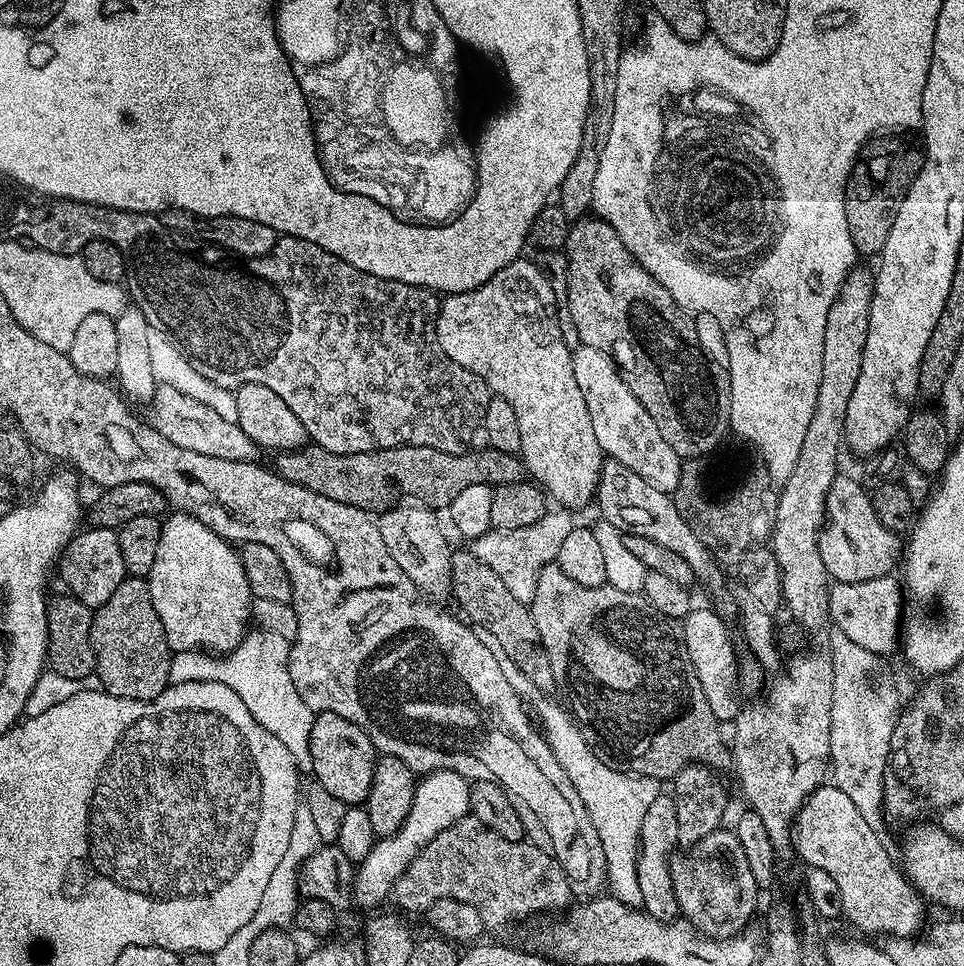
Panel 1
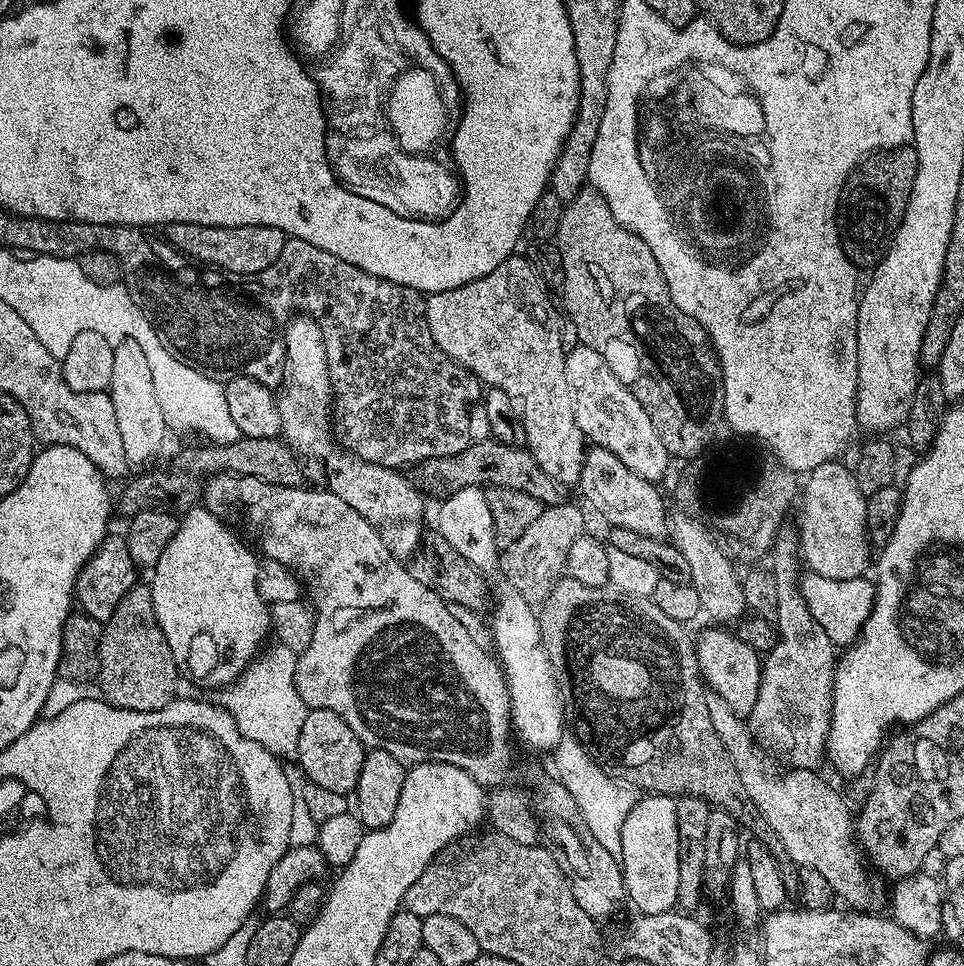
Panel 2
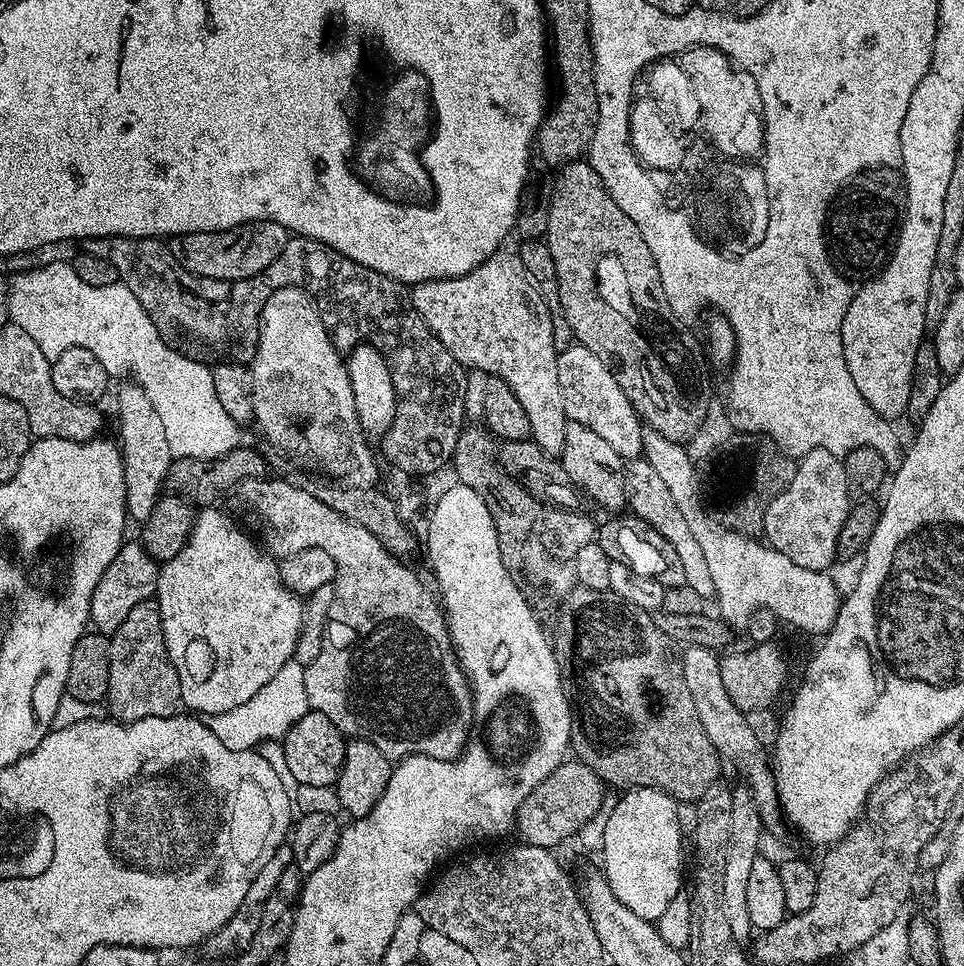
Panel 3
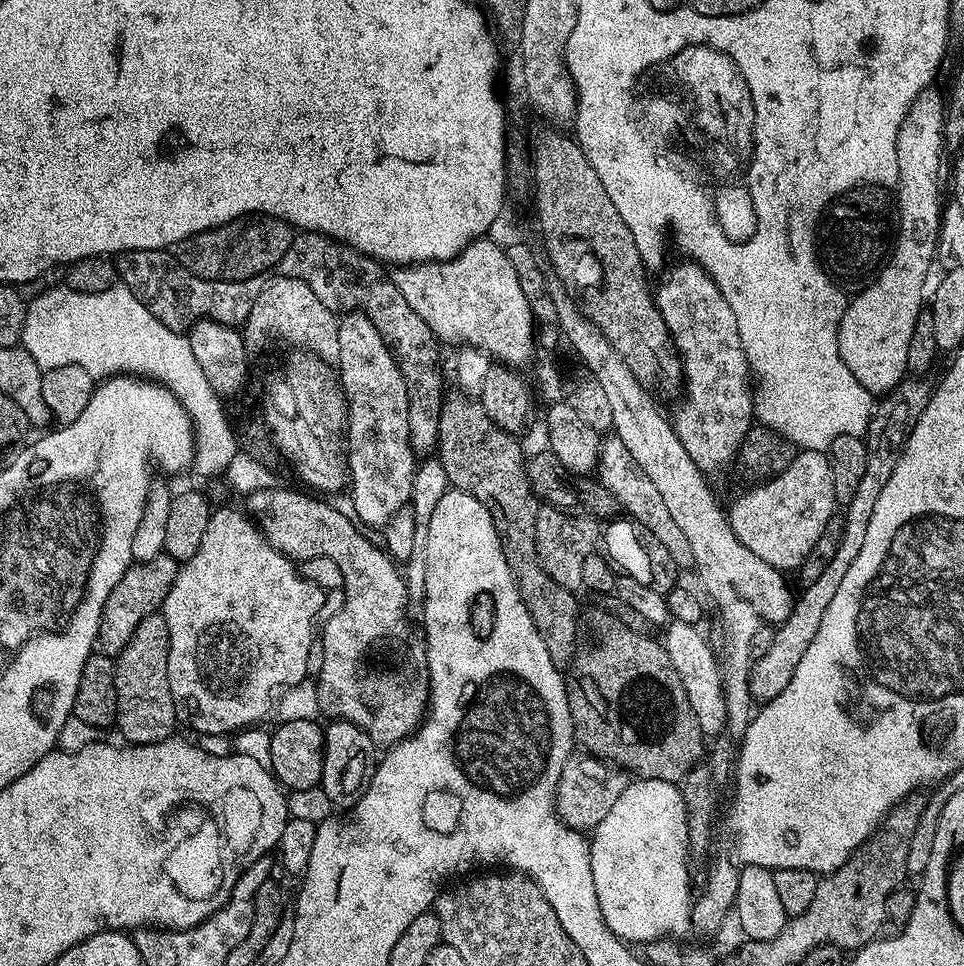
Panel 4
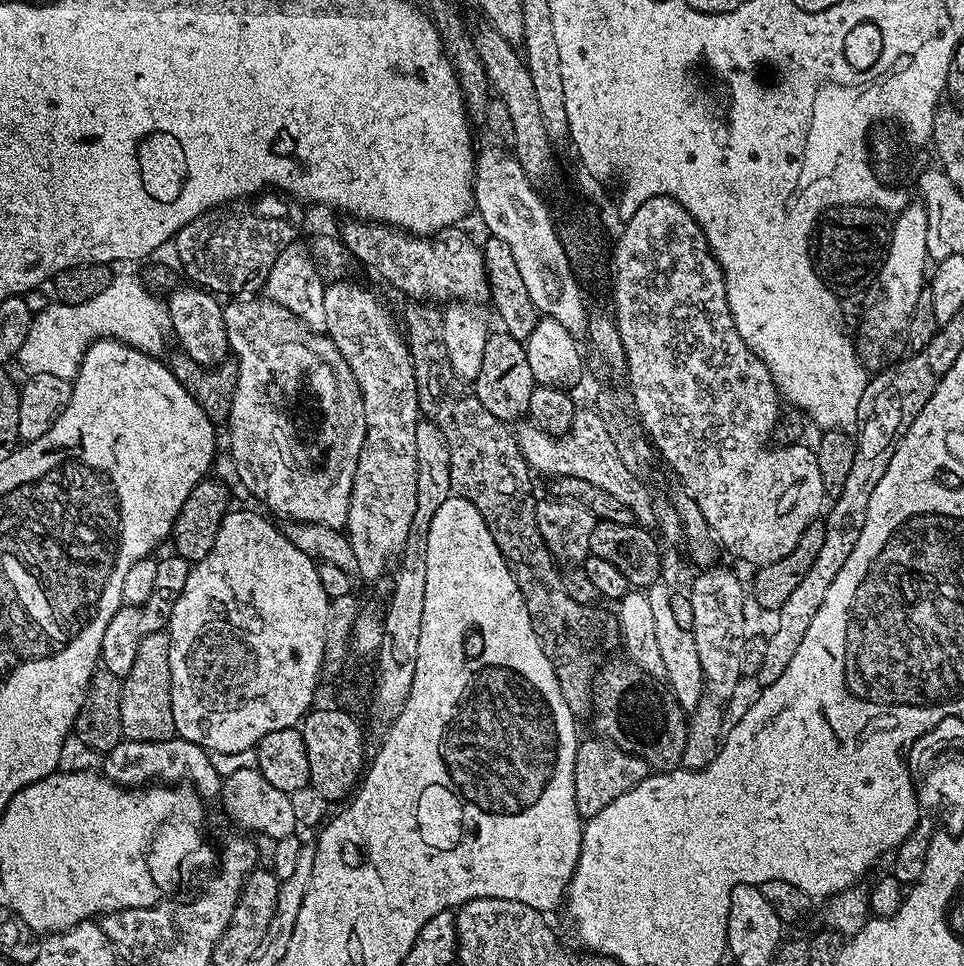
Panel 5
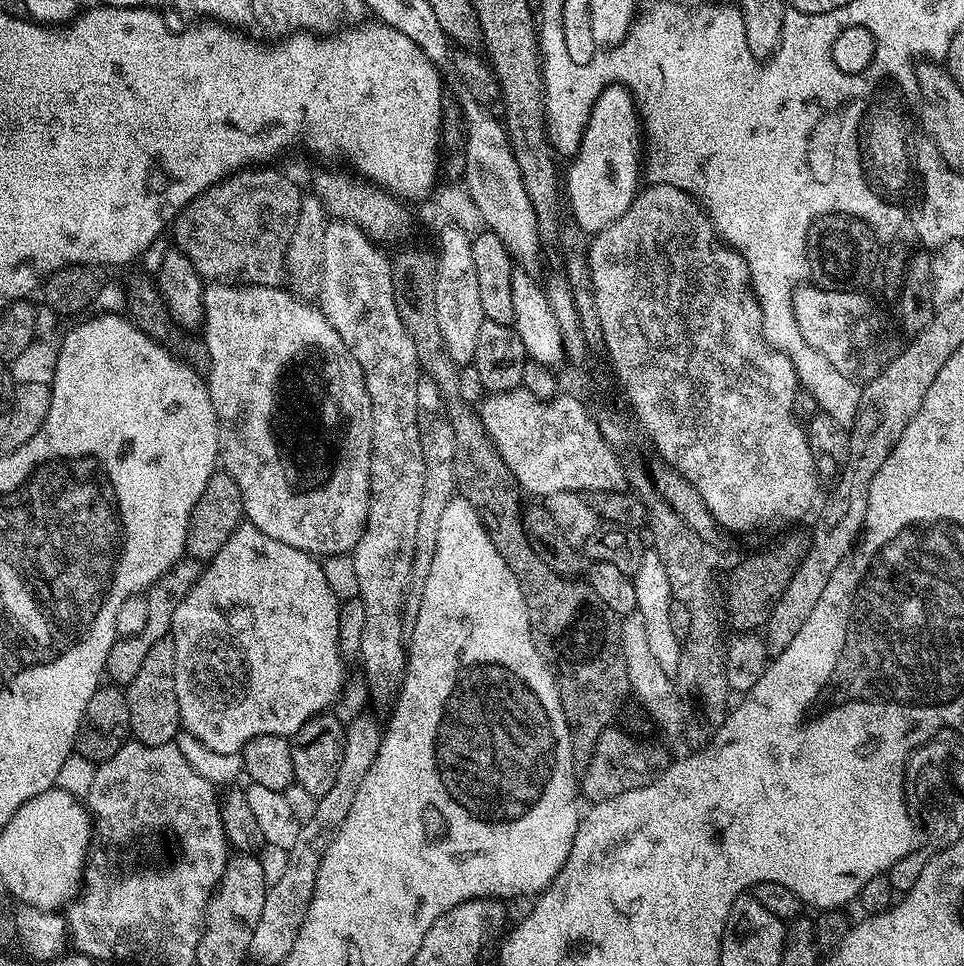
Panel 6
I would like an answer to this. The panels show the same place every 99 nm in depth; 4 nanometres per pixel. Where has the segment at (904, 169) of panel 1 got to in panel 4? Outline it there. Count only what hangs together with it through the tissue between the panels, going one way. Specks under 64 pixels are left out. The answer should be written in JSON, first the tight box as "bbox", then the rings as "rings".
{"bbox":[818,186,898,290],"rings":[[[861,186],[851,194],[837,196],[823,213],[822,223],[818,228],[818,256],[824,271],[837,285],[859,290],[873,284],[880,277],[880,271],[888,263],[888,257],[892,255],[898,239],[898,212],[893,207],[893,197],[891,200],[888,196],[891,195],[879,186]]]}

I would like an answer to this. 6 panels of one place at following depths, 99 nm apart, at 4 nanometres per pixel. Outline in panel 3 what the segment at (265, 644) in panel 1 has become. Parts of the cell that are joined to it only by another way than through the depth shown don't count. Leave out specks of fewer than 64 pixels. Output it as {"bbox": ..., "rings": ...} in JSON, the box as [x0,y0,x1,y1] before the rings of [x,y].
{"bbox":[207,658,309,752],"rings":[[[295,658],[288,660],[250,702],[242,702],[242,706],[234,706],[234,710],[223,712],[217,716],[207,717],[208,729],[227,746],[229,750],[246,752],[255,749],[268,740],[279,741],[302,718],[309,712],[308,699],[306,698],[306,678],[304,667]]]}

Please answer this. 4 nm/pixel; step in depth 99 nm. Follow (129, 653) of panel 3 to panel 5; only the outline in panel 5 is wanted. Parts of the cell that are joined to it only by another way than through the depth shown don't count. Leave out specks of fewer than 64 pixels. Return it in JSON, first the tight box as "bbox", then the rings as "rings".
{"bbox":[122,631,176,742],"rings":[[[167,631],[146,634],[138,645],[138,654],[130,674],[122,677],[122,730],[124,739],[138,742],[162,742],[176,736],[174,710],[170,698],[170,638]]]}

